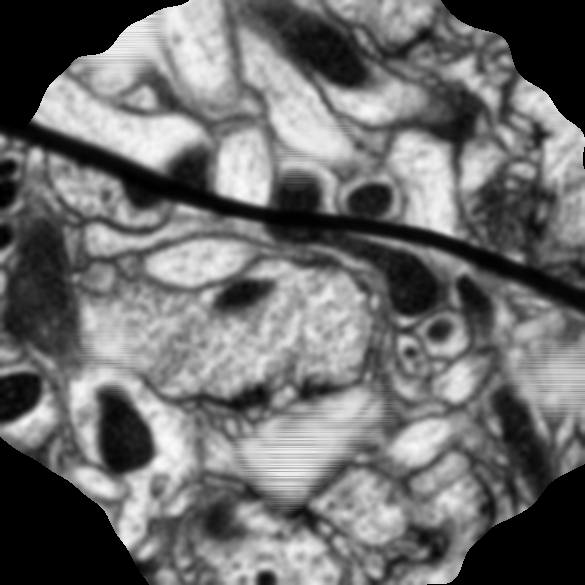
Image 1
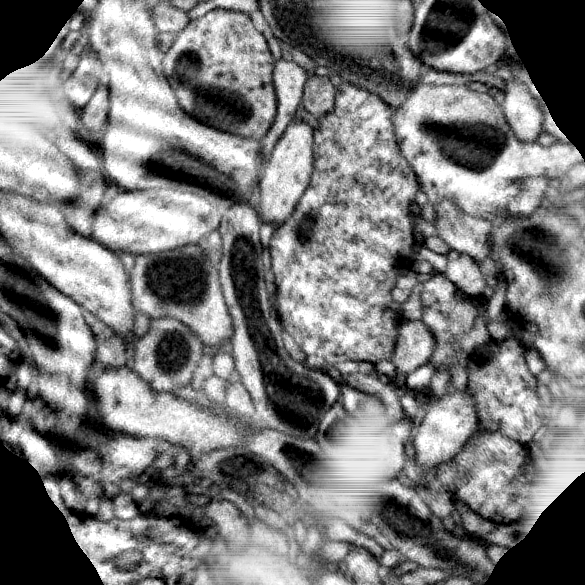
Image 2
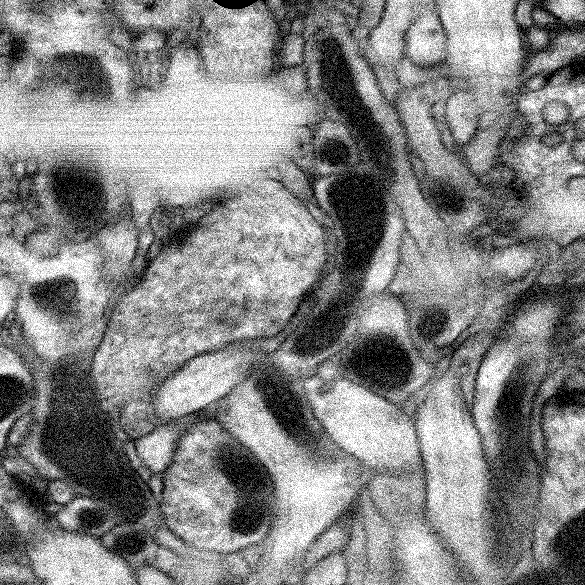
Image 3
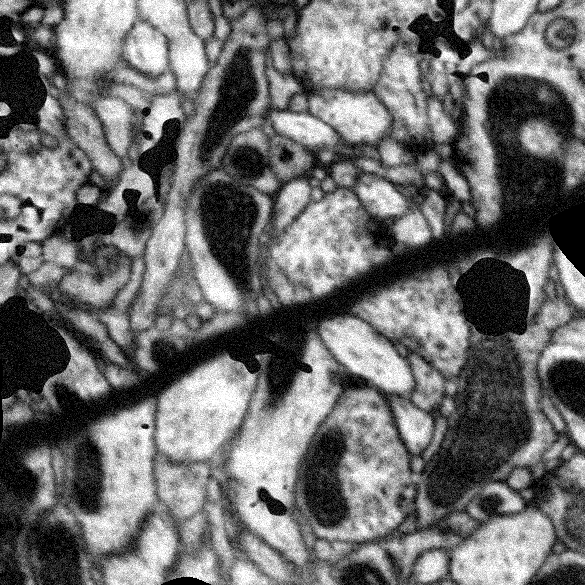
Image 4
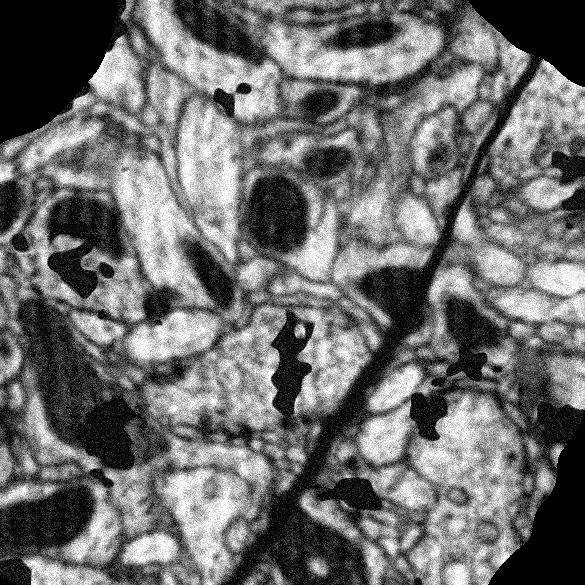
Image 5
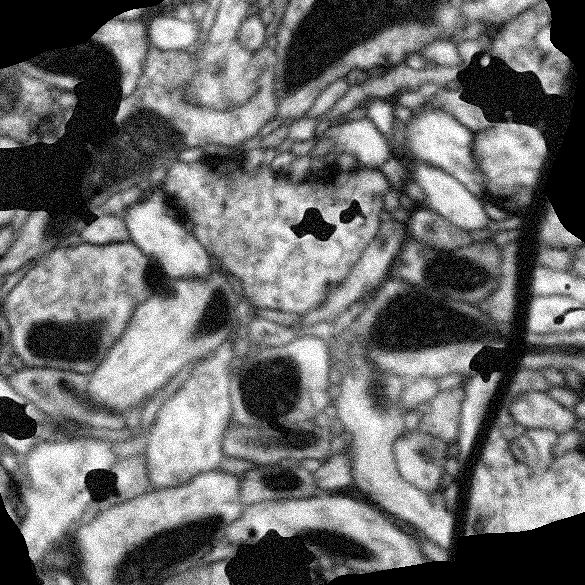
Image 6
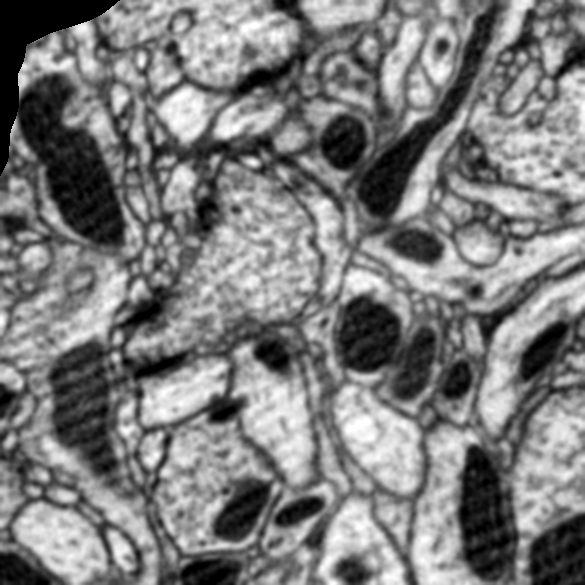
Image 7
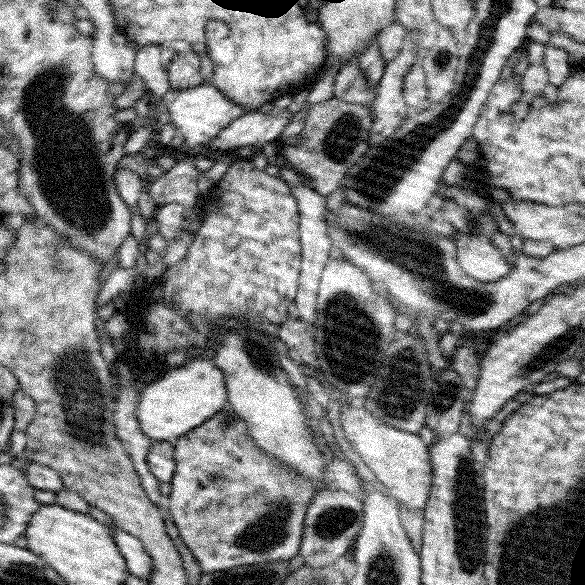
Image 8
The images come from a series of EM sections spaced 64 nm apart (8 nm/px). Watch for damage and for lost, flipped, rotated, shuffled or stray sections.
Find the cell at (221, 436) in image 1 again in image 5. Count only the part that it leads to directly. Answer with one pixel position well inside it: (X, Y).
(72, 401)

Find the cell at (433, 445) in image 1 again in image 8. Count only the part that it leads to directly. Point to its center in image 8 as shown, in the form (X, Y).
(200, 111)

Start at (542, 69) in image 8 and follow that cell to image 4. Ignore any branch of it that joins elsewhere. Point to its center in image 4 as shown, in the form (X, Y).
(82, 125)

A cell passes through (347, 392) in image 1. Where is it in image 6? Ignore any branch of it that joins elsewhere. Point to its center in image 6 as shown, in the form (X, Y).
(358, 136)

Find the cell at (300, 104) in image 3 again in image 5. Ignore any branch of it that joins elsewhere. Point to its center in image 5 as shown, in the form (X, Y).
(391, 389)

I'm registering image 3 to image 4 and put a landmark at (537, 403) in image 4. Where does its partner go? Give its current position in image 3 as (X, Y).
(33, 416)

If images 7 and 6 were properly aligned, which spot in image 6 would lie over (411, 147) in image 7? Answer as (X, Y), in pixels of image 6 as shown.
(490, 334)

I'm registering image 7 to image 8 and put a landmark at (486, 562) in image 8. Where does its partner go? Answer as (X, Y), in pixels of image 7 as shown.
(514, 574)

